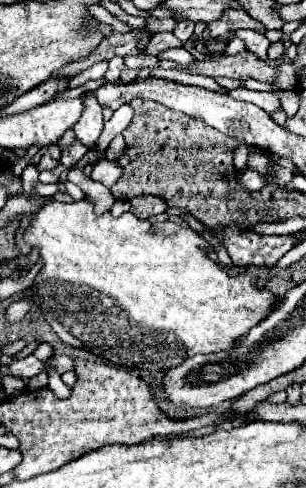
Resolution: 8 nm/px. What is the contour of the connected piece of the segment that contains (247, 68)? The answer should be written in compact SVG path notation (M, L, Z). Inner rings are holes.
M243 51L235 57L221 55L219 59L201 61L197 65L189 65L191 73L201 73L209 77L231 77L231 79L261 79L261 81L276 81L278 78L277 69L273 69L267 63L259 63L257 57L249 51Z

